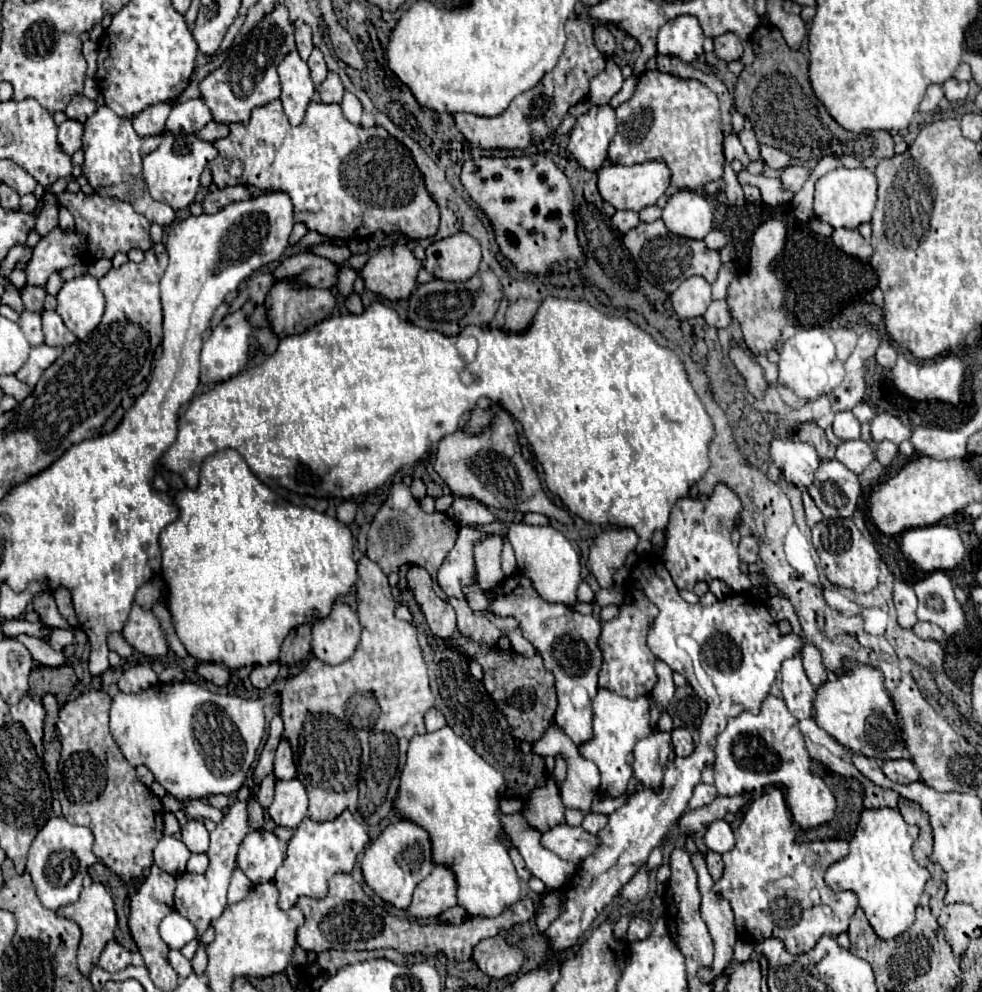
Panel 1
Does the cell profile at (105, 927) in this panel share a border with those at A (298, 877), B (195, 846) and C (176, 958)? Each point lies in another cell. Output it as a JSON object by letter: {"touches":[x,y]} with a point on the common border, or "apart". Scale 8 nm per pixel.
{"A":"apart","B":"apart","C":"apart"}

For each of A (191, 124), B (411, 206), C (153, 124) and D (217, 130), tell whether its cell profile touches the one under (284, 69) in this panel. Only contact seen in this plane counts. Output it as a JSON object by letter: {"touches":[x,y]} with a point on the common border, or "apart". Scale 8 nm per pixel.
{"A":"apart","B":{"touches":[287,116]},"C":"apart","D":"apart"}

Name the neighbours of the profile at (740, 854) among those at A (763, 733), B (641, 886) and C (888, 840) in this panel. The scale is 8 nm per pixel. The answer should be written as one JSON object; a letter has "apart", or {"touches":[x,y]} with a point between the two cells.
{"A":{"touches":[790,813]},"B":"apart","C":{"touches":[841,890]}}

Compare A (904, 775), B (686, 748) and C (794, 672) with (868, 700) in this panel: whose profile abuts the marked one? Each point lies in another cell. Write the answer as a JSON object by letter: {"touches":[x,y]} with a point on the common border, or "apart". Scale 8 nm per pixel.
{"A":{"touches":[895,759]},"B":"apart","C":{"touches":[812,702]}}

